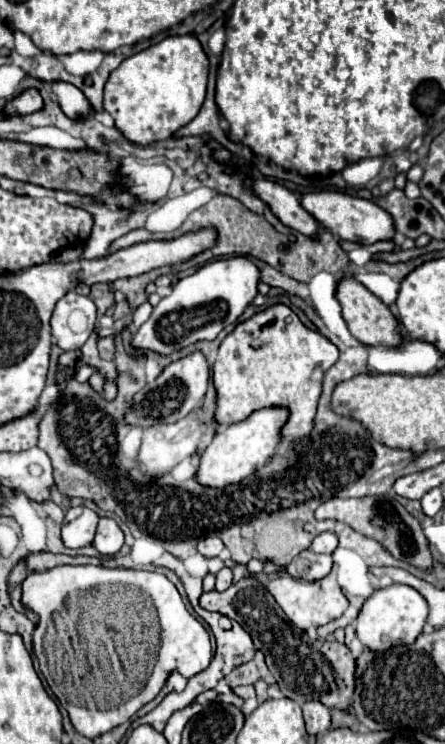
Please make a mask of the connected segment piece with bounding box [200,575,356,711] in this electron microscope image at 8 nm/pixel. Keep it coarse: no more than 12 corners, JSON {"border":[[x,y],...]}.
{"border":[[248,575],[200,607],[236,619],[284,697],[350,711],[356,657],[310,641]]}

